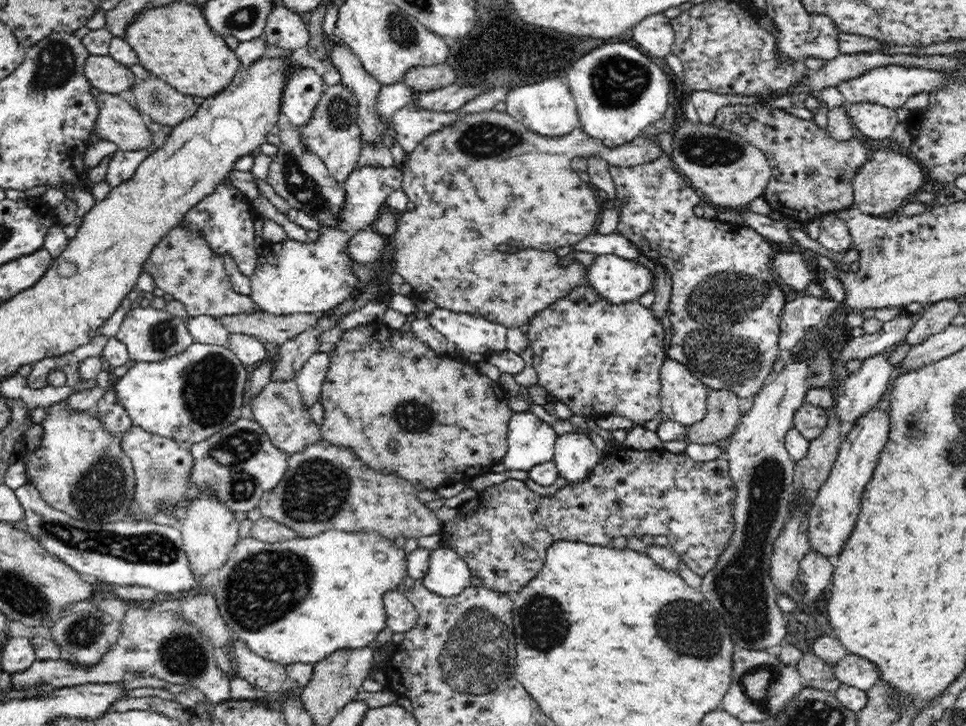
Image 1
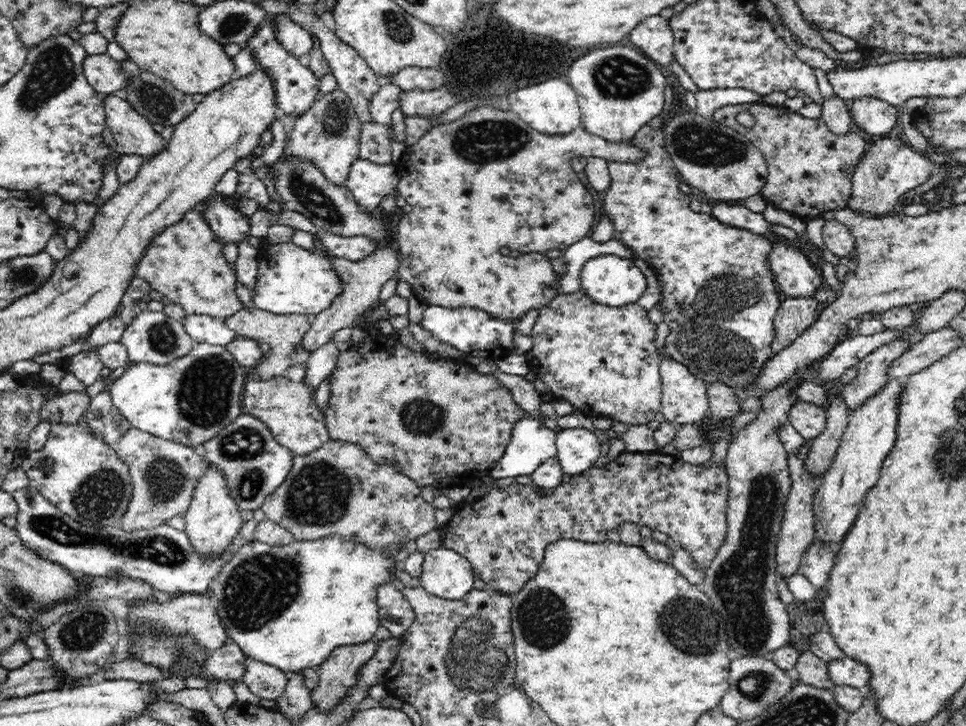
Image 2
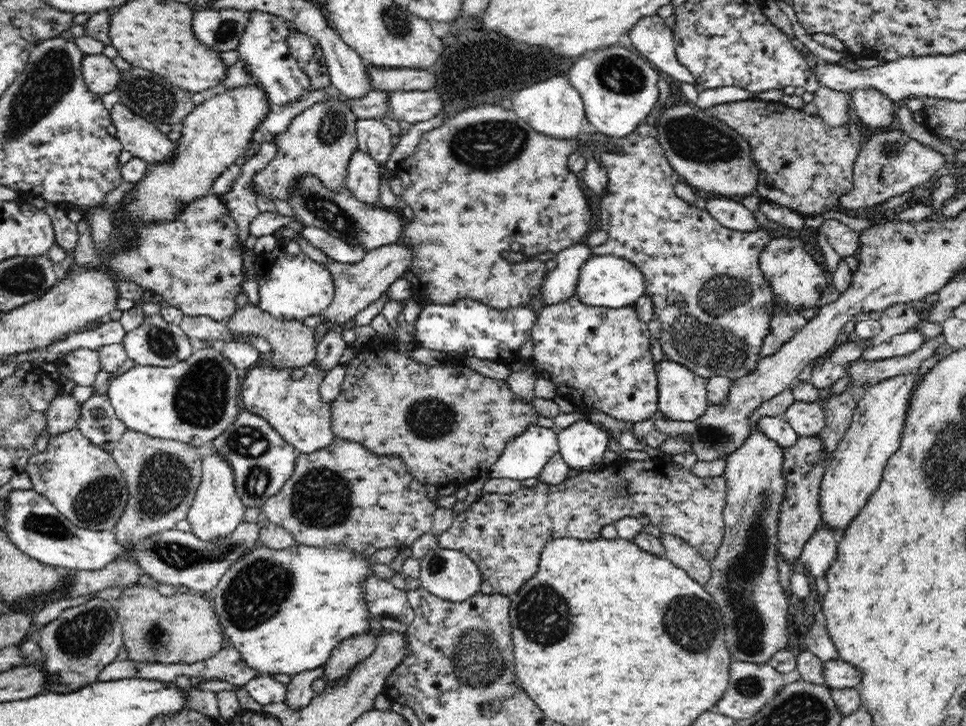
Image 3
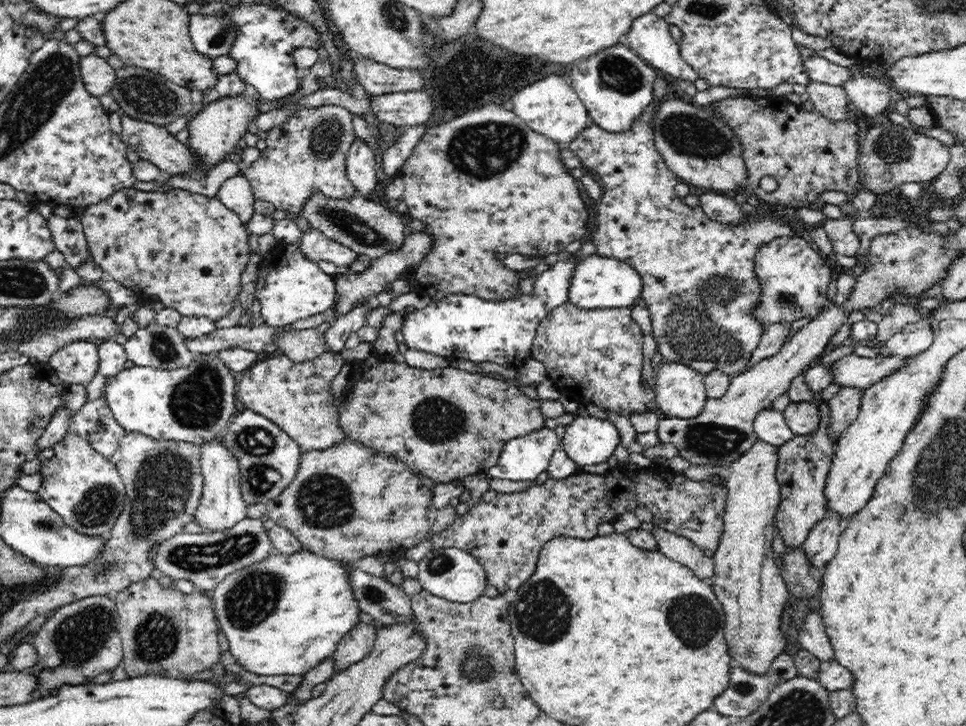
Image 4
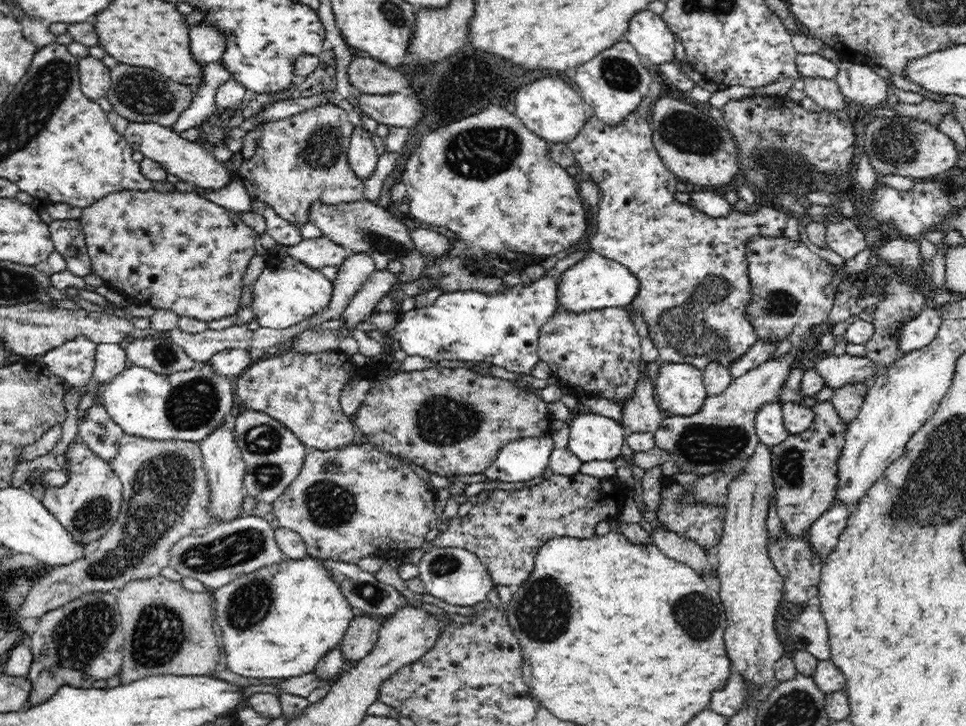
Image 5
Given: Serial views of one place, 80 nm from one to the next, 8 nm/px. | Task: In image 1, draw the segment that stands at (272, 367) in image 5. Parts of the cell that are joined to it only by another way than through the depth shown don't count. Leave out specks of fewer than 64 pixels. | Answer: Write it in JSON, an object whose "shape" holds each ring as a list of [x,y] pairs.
{"shape":[[[294,379],[290,382],[270,382],[254,398],[250,400],[250,408],[254,421],[258,422],[277,449],[289,455],[304,450],[314,442],[320,442],[320,426],[312,420],[309,408],[302,406],[300,391]]]}

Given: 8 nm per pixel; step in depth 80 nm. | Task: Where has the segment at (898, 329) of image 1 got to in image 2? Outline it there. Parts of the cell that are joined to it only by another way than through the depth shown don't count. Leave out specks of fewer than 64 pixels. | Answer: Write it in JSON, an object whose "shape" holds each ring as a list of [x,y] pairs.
{"shape":[[[884,328],[880,334],[872,336],[857,335],[854,338],[844,336],[837,346],[827,355],[823,363],[824,383],[841,377],[846,370],[856,367],[876,348],[901,338],[902,332],[895,328]]]}

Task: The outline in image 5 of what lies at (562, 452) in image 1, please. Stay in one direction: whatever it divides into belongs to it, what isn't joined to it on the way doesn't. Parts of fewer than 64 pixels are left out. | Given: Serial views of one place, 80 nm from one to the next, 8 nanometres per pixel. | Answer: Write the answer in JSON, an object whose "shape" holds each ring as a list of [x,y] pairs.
{"shape":[[[592,413],[572,417],[572,421],[567,447],[582,462],[613,461],[625,451],[628,430],[623,423]]]}

